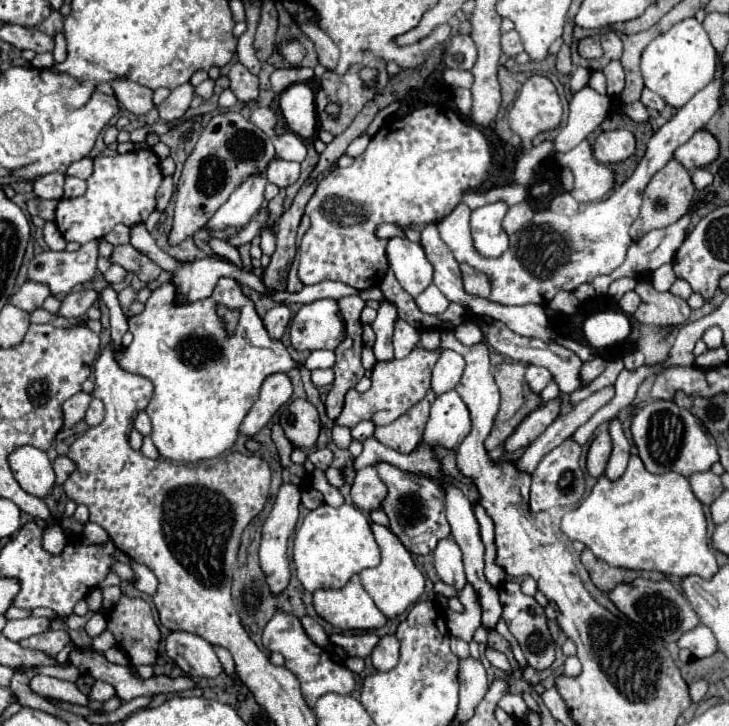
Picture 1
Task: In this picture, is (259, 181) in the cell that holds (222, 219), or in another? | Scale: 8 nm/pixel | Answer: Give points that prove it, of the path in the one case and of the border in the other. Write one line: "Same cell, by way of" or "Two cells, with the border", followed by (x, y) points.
Same cell, by way of (247, 202)

